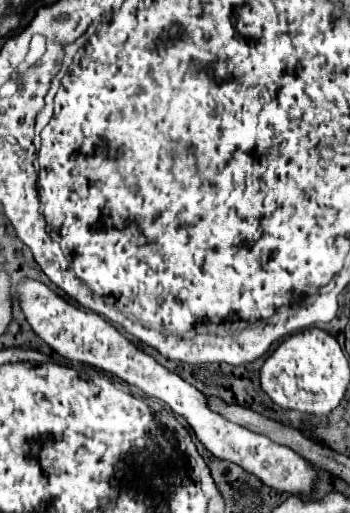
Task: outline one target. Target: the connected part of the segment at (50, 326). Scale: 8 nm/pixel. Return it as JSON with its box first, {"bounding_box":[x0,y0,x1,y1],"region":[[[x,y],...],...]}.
{"bounding_box":[16,280,316,494],"region":[[[24,280],[16,292],[20,296],[22,312],[24,312],[26,320],[30,322],[30,326],[34,328],[34,332],[60,356],[102,368],[104,372],[110,372],[110,374],[118,376],[120,380],[140,388],[142,392],[146,392],[146,396],[166,402],[176,414],[182,414],[188,420],[188,424],[192,426],[192,430],[196,432],[200,442],[216,458],[222,458],[222,460],[242,466],[246,472],[252,472],[254,476],[258,476],[266,486],[270,486],[274,490],[282,490],[282,492],[294,492],[294,494],[306,494],[312,490],[314,480],[316,480],[316,472],[302,456],[298,456],[294,450],[290,450],[286,446],[272,442],[270,438],[266,438],[262,434],[250,432],[244,426],[234,424],[234,422],[222,418],[220,414],[212,412],[206,406],[206,398],[202,392],[198,392],[192,384],[184,382],[178,374],[166,370],[152,356],[148,356],[138,346],[134,346],[130,340],[126,340],[102,316],[68,304],[66,300],[62,300],[58,294],[54,294],[42,282]]]}

